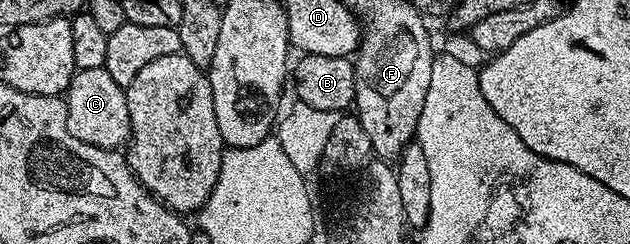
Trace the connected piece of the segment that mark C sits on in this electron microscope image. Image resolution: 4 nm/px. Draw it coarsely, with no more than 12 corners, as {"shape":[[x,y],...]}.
{"shape":[[105,67],[76,69],[64,102],[79,142],[128,141],[125,89]]}

